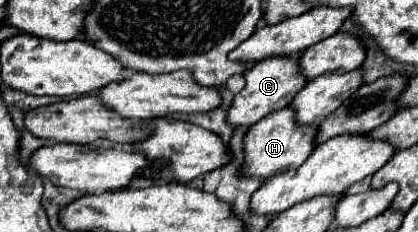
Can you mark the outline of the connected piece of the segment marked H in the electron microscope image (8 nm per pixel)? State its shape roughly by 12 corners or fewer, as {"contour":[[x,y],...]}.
{"contour":[[294,107],[250,127],[244,175],[270,179],[300,167],[318,125],[300,125]]}

